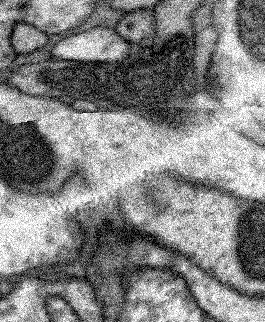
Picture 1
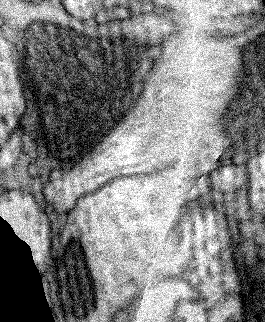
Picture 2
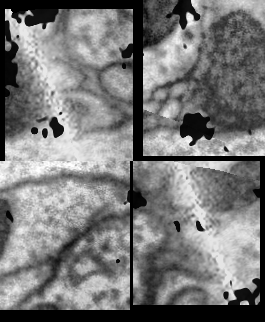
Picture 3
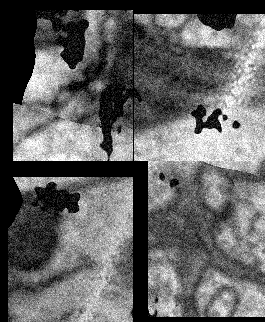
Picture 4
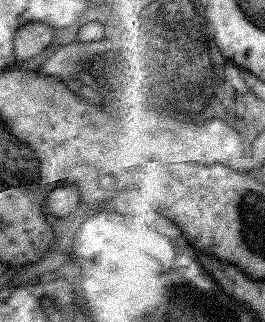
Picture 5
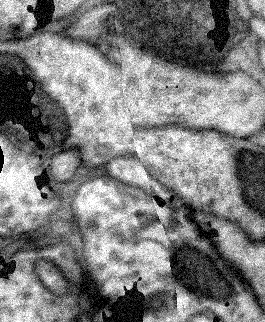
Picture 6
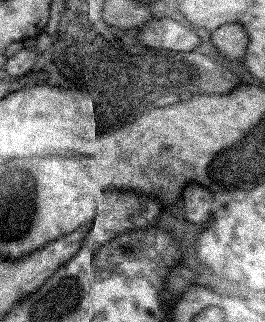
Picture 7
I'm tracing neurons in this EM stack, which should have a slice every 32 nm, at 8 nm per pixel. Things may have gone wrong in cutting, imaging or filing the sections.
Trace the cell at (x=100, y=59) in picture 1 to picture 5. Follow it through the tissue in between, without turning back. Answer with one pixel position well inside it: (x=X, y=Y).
(x=92, y=31)

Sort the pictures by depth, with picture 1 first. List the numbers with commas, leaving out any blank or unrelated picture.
1, 4, 7, 3, 6, 5, 2

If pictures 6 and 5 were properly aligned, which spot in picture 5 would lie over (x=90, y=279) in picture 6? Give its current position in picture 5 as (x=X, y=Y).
(x=89, y=307)

